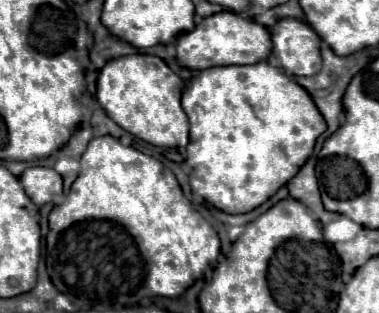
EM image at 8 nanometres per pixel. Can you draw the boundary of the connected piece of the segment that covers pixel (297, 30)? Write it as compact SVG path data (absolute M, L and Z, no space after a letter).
M284 18L270 28L270 34L274 56L288 74L314 76L320 72L320 36L306 22Z

